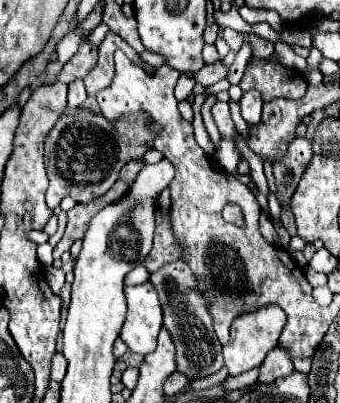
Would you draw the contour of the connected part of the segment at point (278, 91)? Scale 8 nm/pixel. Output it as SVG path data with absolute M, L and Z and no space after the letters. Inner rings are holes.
M251 59L239 87L243 91L257 89L263 95L263 101L269 103L277 97L301 99L305 95L307 81L295 69L287 69L273 59Z

